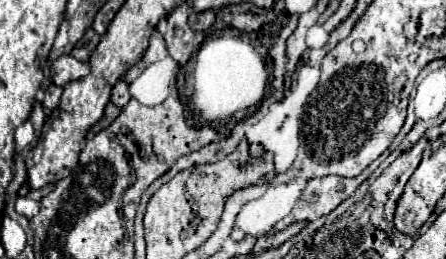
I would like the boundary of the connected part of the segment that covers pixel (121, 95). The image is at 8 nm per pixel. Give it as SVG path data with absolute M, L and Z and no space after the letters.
M119 80L115 86L113 86L113 92L111 92L111 102L119 108L123 108L127 102L131 100L131 94L129 94L129 86L127 82Z

